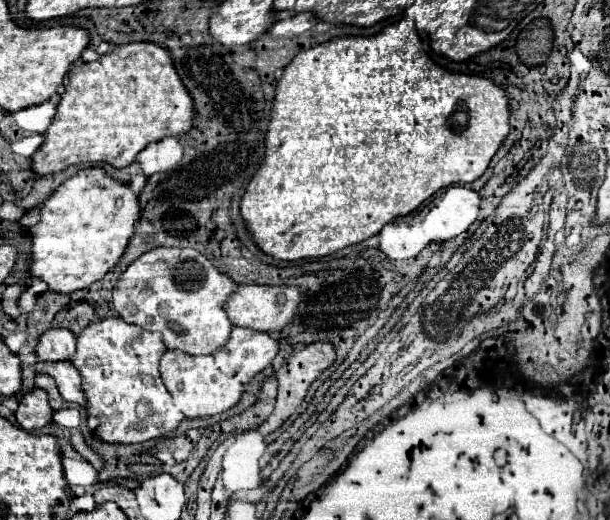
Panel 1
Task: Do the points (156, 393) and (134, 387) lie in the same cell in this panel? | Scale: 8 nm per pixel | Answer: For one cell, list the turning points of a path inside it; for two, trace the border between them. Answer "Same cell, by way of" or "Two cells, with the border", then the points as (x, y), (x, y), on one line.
Same cell, by way of (145, 393)

